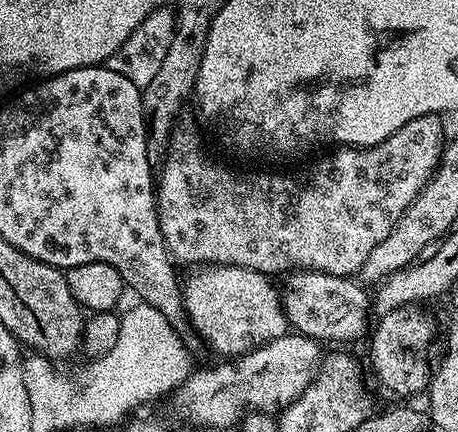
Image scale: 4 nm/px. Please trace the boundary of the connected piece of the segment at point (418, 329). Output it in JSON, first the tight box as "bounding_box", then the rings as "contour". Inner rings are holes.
{"bounding_box":[370,304,435,394],"contour":[[[410,304],[382,315],[370,331],[371,370],[379,382],[391,394],[415,394],[422,391],[425,382],[419,379],[422,372],[423,353],[431,346],[435,334],[435,322],[418,305]]]}

